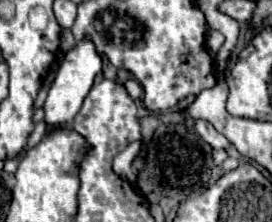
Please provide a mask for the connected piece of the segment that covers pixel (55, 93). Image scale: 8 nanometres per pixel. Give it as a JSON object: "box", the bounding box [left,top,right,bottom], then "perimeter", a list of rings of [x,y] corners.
{"box":[44,37,102,127],"perimeter":[[[90,37],[80,39],[66,53],[66,59],[60,65],[58,75],[56,75],[52,87],[50,87],[48,97],[46,97],[44,121],[48,123],[48,127],[64,127],[64,125],[72,123],[72,119],[80,111],[80,105],[84,103],[84,97],[88,95],[88,91],[90,91],[90,87],[92,87],[92,83],[94,83],[94,79],[100,71],[102,71],[102,57],[100,57],[100,53],[96,53],[96,45],[92,45]]]}

